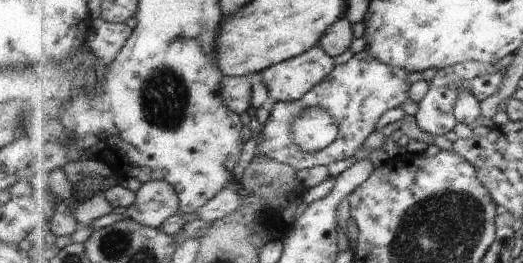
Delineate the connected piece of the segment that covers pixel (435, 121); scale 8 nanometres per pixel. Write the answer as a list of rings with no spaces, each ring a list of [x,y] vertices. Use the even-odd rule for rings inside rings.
[[[467,61],[459,63],[443,70],[438,70],[433,79],[429,82],[430,89],[425,98],[418,103],[417,114],[415,118],[419,128],[423,132],[435,136],[449,134],[457,126],[457,120],[454,113],[458,96],[465,90],[471,92],[478,101],[482,103],[490,96],[493,96],[503,86],[504,76],[497,72],[498,66],[486,65],[479,61]]]

